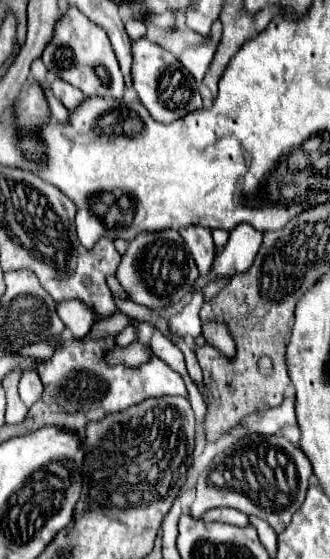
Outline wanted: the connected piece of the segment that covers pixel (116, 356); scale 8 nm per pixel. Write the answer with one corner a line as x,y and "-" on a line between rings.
135,340
129,346
117,346
111,348
109,352
105,352
105,360
109,360
109,364
129,364
129,366
139,366
149,362
149,356
153,356
153,350
149,344
143,344
139,340

